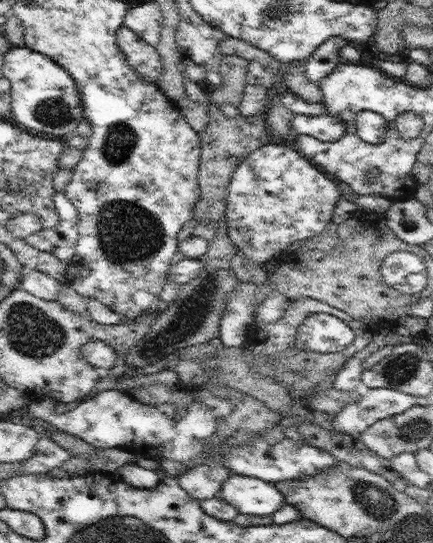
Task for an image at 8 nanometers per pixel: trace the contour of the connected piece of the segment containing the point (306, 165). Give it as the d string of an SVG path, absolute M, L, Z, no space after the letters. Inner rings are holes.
M269 143L251 153L234 171L228 190L229 198L224 218L228 223L230 240L237 248L237 252L261 266L278 257L296 240L322 234L326 224L332 221L335 204L341 197L341 190L332 181L332 177L312 165L304 156L296 152L296 148L288 144Z

